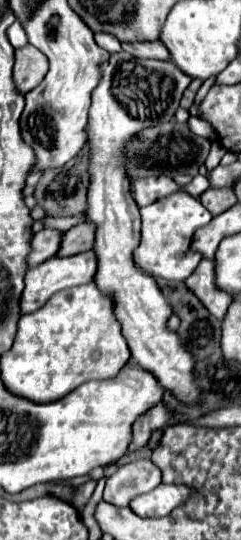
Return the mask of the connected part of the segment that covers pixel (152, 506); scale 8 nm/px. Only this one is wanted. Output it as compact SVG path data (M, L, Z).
M159 484L147 494L133 498L131 510L141 518L161 518L167 516L175 506L183 504L191 496L191 488L175 484Z

